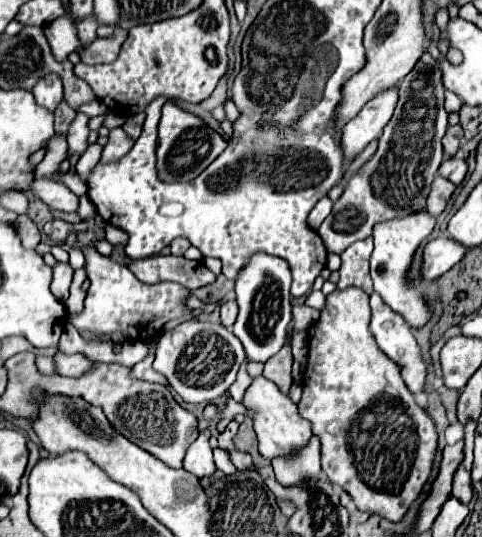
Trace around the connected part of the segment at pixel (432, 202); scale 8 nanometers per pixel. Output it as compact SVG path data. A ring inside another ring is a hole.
M436 175L436 179L432 181L432 189L428 193L428 213L438 217L444 211L444 207L448 203L450 195L454 193L454 189L456 189L454 183L448 183L448 179Z

